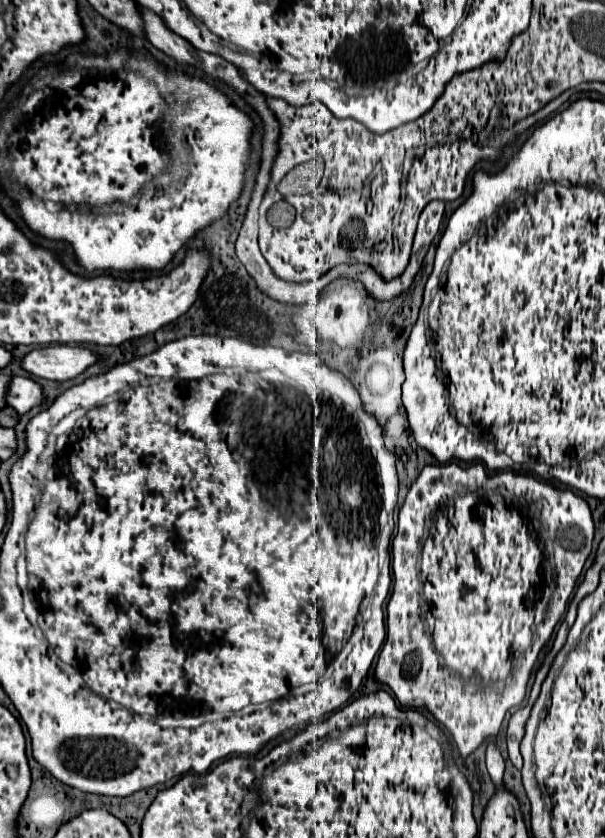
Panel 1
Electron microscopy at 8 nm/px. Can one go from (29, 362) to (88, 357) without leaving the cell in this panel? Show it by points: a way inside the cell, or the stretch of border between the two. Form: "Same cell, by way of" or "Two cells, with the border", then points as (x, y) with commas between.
Same cell, by way of (41, 369), (70, 363)

